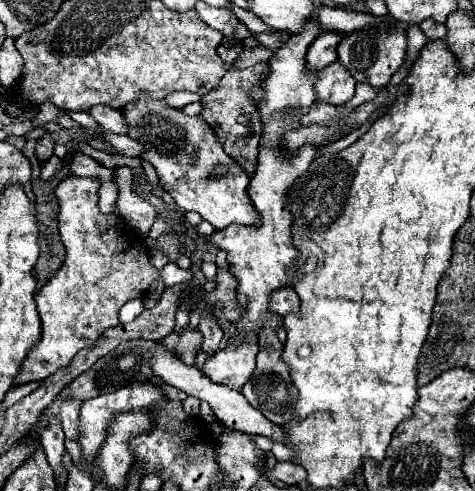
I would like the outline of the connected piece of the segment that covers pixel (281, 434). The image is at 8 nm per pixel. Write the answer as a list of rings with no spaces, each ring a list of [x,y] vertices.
[[[160,342],[156,344],[154,348],[154,358],[152,358],[152,368],[154,368],[154,376],[162,378],[166,384],[170,386],[176,386],[178,390],[186,392],[188,396],[196,396],[200,400],[204,400],[218,422],[222,422],[224,426],[232,428],[232,430],[240,430],[240,432],[246,432],[246,434],[258,434],[258,436],[266,436],[270,438],[272,442],[280,442],[280,444],[288,444],[288,438],[286,438],[286,432],[282,426],[276,426],[272,424],[268,418],[262,416],[262,412],[256,412],[256,408],[252,408],[242,392],[238,390],[230,390],[230,388],[224,388],[220,384],[214,384],[210,382],[196,366],[186,366],[186,364],[180,364],[180,360],[176,360],[176,356],[168,356],[168,352],[164,352],[164,348],[160,348]]]

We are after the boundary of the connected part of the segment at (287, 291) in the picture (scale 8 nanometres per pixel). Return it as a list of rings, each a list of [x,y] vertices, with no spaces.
[[[280,288],[270,298],[270,310],[278,316],[286,314],[300,316],[300,298],[292,288]]]

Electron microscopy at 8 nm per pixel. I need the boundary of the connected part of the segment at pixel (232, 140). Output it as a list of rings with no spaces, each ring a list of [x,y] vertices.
[[[260,62],[256,66],[244,68],[244,70],[228,70],[224,74],[224,78],[220,80],[220,84],[202,96],[202,118],[212,126],[212,130],[216,132],[216,136],[220,136],[220,142],[224,144],[224,150],[228,152],[228,156],[232,156],[238,164],[242,164],[244,172],[248,176],[252,176],[256,172],[256,158],[258,158],[258,140],[260,140],[260,132],[262,132],[262,122],[260,122],[260,114],[254,106],[252,100],[252,88],[258,84],[258,80],[264,76],[268,64]]]

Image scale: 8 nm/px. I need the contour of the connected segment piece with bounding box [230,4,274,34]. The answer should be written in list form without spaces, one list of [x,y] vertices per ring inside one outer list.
[[[230,4],[230,8],[236,15],[236,17],[243,22],[254,34],[264,32],[274,32],[273,28],[264,24],[260,18],[252,14],[252,12],[244,10],[235,4]]]

